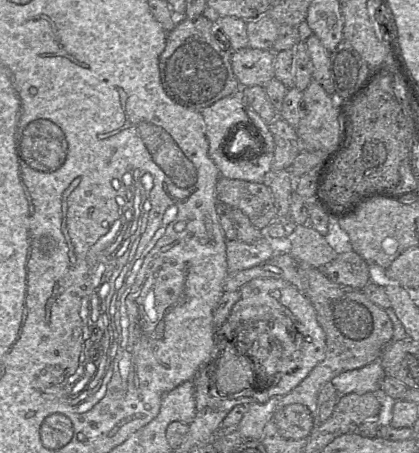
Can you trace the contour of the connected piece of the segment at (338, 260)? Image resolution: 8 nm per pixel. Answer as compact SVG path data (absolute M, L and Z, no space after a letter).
M355 251L339 253L321 269L334 283L362 290L370 282L368 263Z

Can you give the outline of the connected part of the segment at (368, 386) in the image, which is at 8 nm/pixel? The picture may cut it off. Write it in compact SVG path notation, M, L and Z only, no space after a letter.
M379 361L362 368L343 372L331 380L338 395L374 393L382 396L381 384L386 377Z

